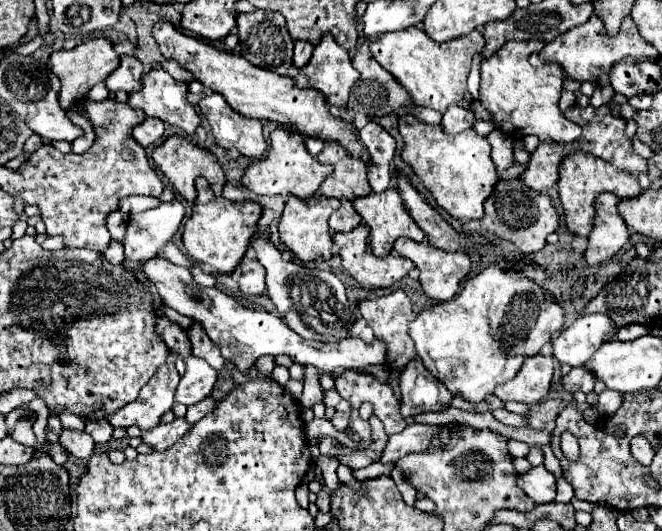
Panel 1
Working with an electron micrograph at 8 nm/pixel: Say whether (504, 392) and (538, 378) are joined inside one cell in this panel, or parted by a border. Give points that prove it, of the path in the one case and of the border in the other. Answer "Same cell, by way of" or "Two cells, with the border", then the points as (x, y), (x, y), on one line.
Same cell, by way of (521, 385)

